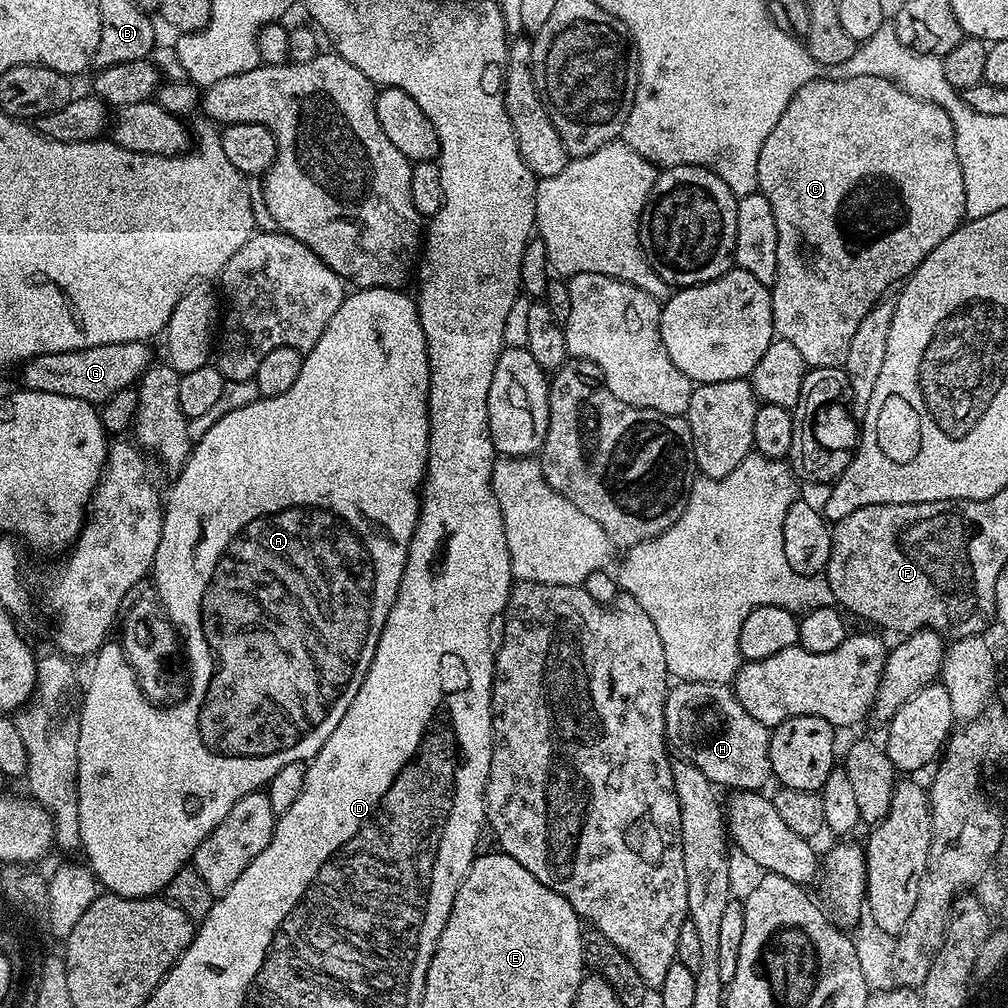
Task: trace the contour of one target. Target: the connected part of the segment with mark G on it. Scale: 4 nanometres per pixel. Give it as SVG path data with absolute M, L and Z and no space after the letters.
M145 341L118 342L106 346L90 346L69 352L42 354L24 361L19 369L20 380L30 392L62 394L66 398L78 398L82 402L99 406L105 404L118 390L133 387L153 363L154 357Z

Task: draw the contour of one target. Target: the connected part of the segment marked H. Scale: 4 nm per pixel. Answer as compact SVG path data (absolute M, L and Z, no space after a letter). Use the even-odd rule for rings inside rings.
M685 680L669 691L664 703L667 747L698 766L698 770L721 789L760 790L767 780L773 779L769 735L768 727L746 714L742 702L738 702L735 691L728 684Z

